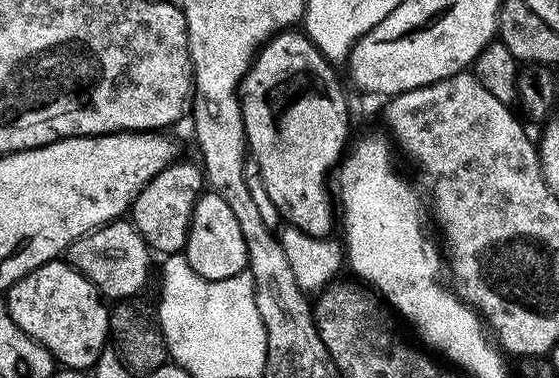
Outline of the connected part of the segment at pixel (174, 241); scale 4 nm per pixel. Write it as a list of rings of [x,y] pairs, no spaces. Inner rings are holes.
[[[178,159],[159,171],[159,175],[152,177],[143,191],[139,191],[131,206],[131,220],[154,254],[180,254],[184,250],[195,203],[206,185],[204,172],[196,160]]]

